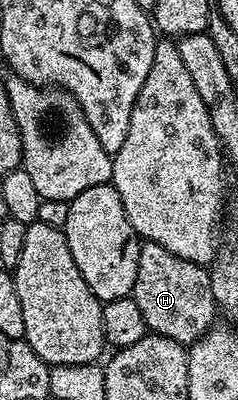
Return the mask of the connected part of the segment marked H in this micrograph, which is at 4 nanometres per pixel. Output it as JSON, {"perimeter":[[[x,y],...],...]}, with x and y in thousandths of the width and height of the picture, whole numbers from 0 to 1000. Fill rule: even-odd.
{"perimeter":[[[592,605],[580,633],[580,693],[546,740],[597,773],[626,830],[706,843],[769,863],[803,863],[912,805],[912,763],[887,730],[887,693],[870,665],[731,643],[681,613]]]}

